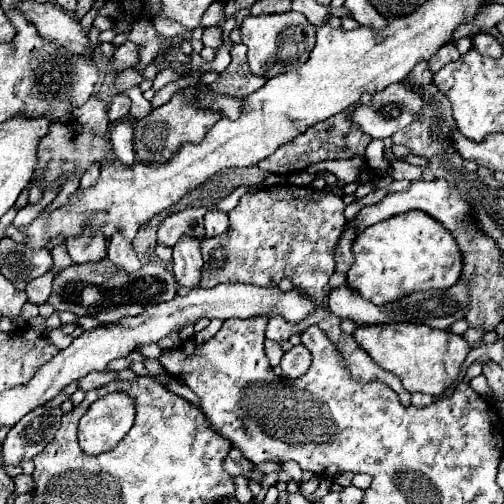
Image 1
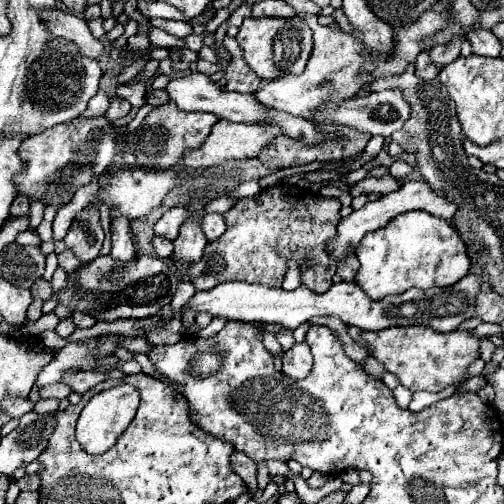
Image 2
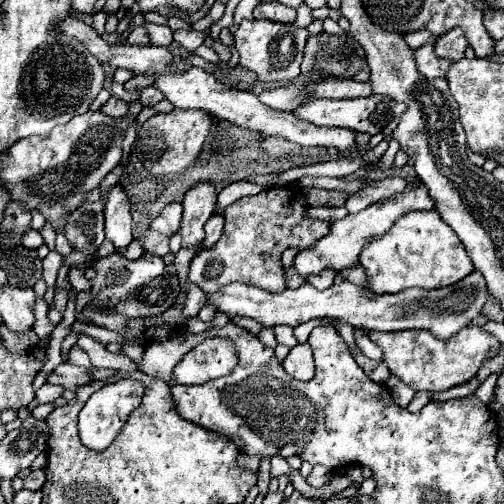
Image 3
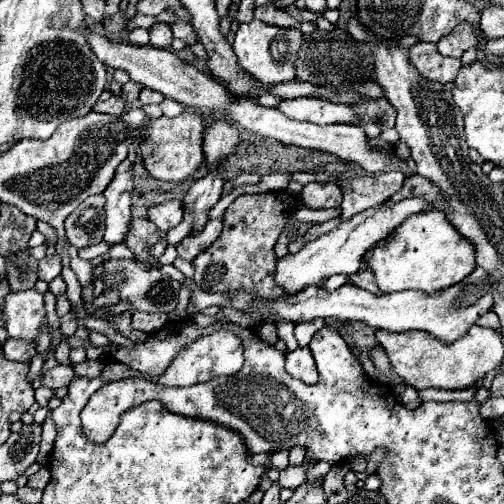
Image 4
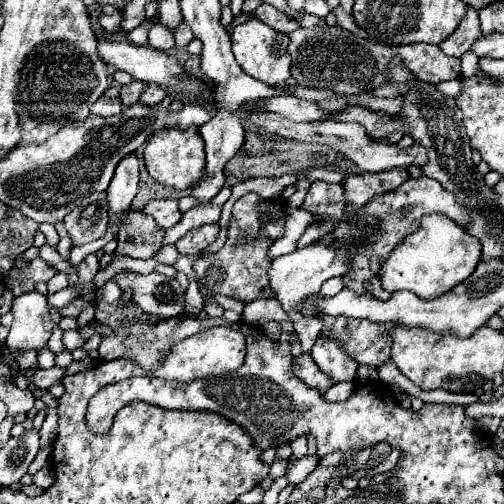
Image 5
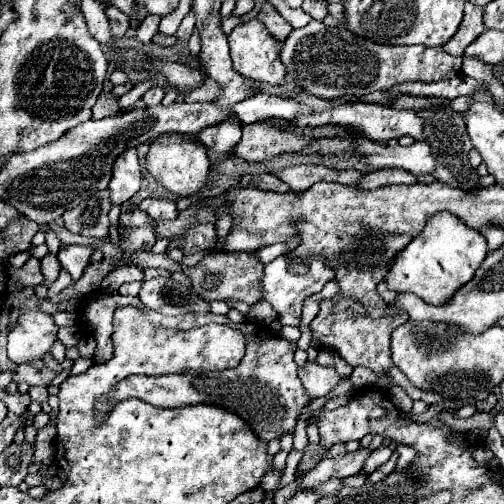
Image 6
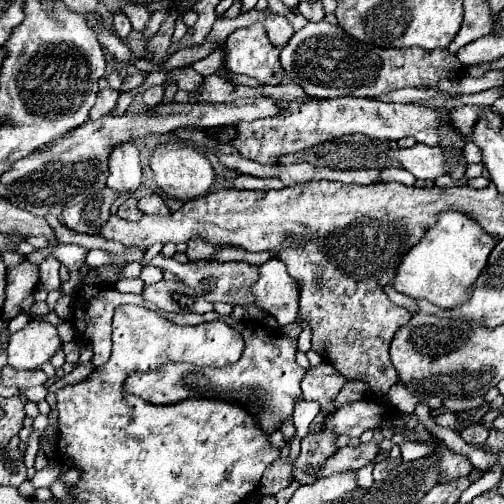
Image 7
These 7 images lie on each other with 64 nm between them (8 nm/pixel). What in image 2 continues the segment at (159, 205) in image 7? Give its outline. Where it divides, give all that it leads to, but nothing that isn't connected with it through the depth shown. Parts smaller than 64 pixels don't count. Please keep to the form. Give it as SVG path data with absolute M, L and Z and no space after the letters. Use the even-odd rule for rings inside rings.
M174 206L168 212L164 212L164 216L154 224L154 234L164 236L168 240L176 240L180 224L188 218L188 212L182 206Z

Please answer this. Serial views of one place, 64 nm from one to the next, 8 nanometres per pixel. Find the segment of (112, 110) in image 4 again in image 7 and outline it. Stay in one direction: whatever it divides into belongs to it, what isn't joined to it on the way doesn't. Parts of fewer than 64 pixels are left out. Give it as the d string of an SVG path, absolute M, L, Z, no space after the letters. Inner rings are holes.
M112 88L100 90L100 92L98 92L98 98L96 98L96 104L94 104L92 110L90 110L90 118L92 118L92 120L98 120L98 118L106 116L106 114L116 106L118 96L120 96L118 90L112 90Z

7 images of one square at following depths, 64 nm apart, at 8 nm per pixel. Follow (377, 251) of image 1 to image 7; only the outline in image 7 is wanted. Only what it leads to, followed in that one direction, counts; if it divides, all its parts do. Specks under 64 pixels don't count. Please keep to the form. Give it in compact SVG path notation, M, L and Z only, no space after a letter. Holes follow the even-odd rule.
M442 212L438 222L424 234L424 238L410 250L410 254L404 256L392 286L406 296L416 300L424 298L438 308L456 308L468 302L470 286L484 270L494 246L494 236L480 228L474 218L468 218L462 212Z

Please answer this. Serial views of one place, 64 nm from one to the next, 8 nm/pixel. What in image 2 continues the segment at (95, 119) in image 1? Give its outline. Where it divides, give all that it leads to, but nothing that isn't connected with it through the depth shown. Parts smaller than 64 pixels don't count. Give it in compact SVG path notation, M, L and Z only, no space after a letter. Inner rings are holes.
M99 90L88 102L86 112L82 116L102 116L108 108L109 97L103 90Z

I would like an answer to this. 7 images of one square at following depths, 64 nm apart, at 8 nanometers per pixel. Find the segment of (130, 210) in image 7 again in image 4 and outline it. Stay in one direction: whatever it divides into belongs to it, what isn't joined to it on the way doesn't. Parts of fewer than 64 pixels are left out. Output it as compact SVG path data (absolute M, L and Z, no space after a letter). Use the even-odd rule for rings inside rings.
M134 218L124 238L136 260L156 260L166 248L166 232L160 232L148 218Z

